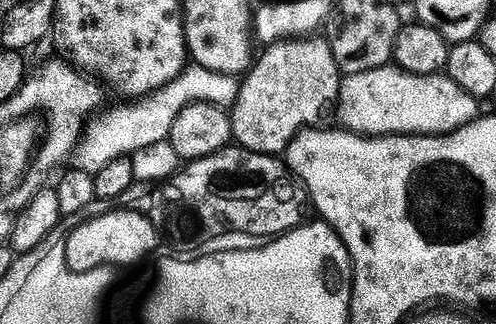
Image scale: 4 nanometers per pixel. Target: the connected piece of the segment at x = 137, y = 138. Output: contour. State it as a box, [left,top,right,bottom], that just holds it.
[72,66,240,176]

